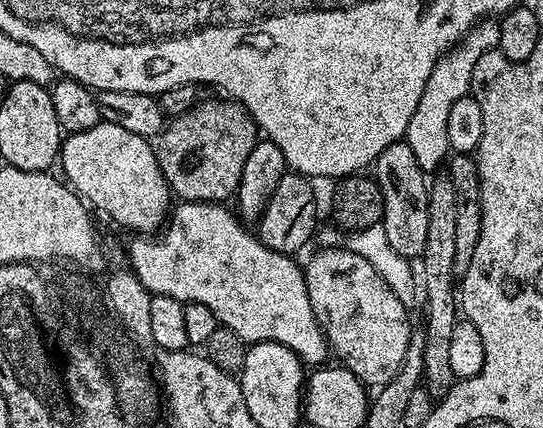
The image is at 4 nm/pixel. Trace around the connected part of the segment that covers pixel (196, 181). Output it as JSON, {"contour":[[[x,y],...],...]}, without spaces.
{"contour":[[[230,98],[219,99],[223,100],[200,99],[189,110],[174,117],[154,141],[155,157],[161,166],[161,174],[172,193],[180,201],[227,202],[230,196],[232,199],[239,191],[241,170],[245,167],[245,161],[249,158],[250,152],[253,151],[253,146],[261,138],[260,129],[255,126],[255,119],[242,104]]]}

